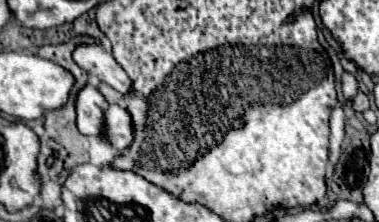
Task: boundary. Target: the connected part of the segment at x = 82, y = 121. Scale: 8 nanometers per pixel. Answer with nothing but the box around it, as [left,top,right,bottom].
[74,84,108,140]

